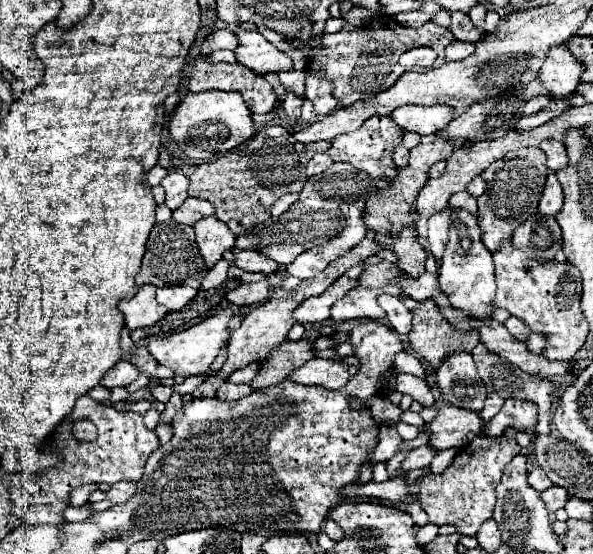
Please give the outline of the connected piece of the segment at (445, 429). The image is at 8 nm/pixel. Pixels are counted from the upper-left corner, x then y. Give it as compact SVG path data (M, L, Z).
M444 406L438 410L434 422L426 424L426 432L430 436L428 446L442 452L448 448L464 448L478 432L484 434L484 422L478 412Z

